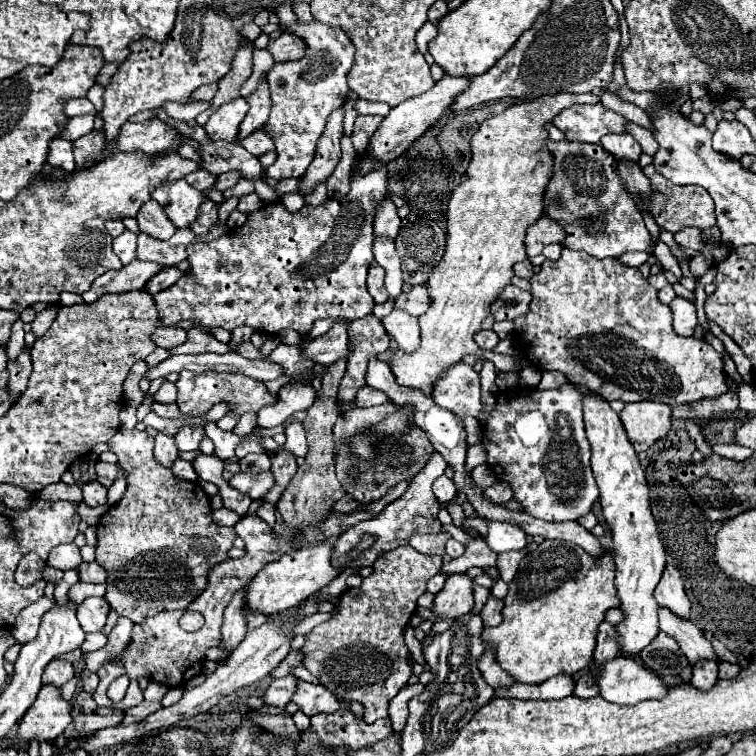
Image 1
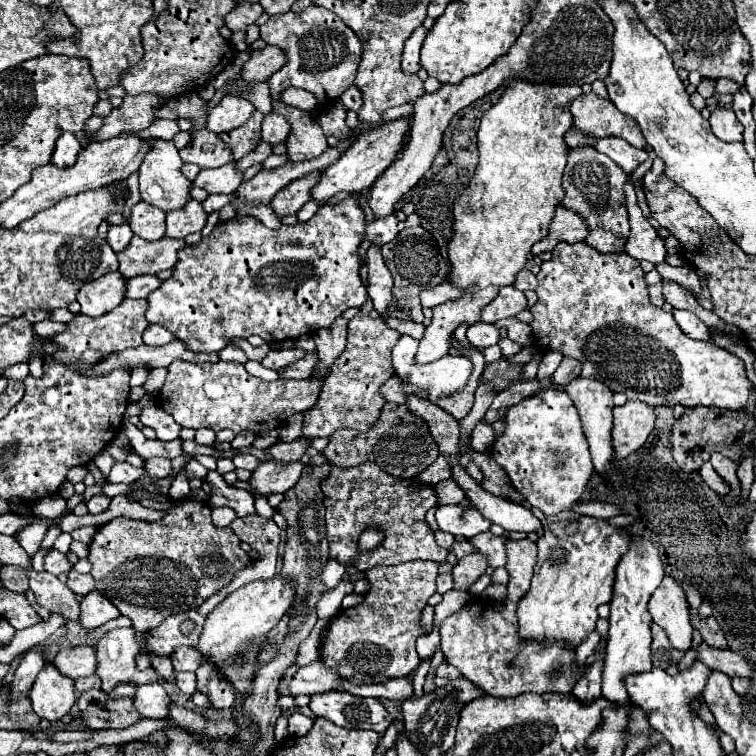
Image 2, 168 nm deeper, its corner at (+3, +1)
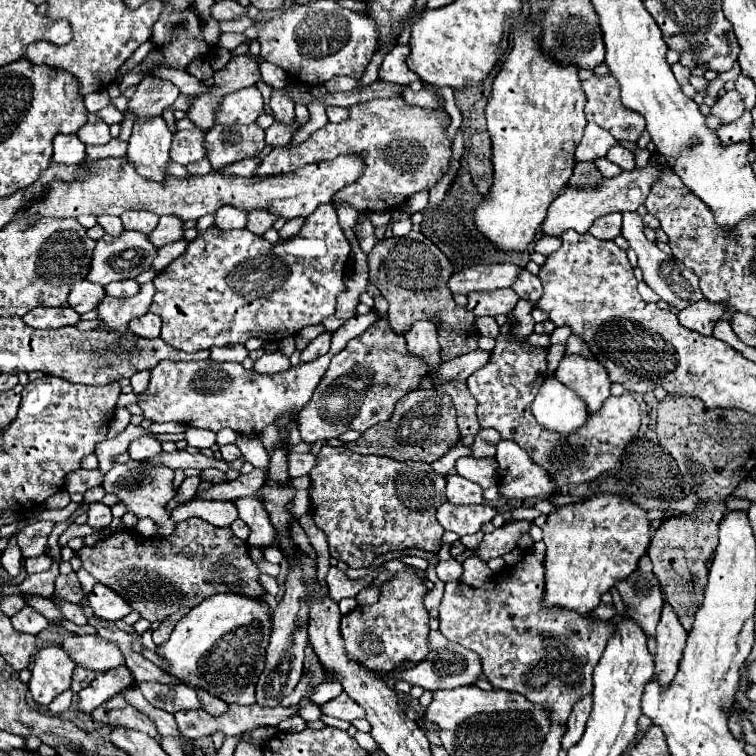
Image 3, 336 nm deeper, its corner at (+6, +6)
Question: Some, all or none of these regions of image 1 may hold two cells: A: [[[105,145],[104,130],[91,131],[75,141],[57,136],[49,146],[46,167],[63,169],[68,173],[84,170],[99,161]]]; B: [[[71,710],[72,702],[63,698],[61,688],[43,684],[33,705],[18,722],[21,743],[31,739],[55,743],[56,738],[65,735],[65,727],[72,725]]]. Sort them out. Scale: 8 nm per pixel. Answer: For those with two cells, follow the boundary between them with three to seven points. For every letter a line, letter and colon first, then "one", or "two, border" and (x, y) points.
A: two, border (72, 141), (73, 157), (77, 168)
B: one

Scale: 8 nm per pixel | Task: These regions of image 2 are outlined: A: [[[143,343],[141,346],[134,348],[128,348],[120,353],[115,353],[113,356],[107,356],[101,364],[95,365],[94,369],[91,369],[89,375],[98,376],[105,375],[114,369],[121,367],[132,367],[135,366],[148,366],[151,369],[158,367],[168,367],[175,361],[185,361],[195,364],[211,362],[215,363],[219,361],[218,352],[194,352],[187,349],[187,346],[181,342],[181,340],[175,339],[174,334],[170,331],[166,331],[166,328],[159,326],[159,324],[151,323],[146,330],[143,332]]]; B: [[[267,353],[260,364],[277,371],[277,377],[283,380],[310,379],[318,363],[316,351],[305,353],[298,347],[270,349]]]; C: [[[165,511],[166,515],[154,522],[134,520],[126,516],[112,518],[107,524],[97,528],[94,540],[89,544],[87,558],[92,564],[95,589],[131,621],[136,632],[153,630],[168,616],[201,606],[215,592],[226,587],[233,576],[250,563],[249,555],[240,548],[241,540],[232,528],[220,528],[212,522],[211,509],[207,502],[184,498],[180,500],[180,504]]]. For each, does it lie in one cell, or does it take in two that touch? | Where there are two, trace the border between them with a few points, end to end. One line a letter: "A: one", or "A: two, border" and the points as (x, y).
A: two, border (175, 339), (165, 344), (154, 346), (142, 343)
B: two, border (305, 353), (299, 359), (277, 371)
C: one

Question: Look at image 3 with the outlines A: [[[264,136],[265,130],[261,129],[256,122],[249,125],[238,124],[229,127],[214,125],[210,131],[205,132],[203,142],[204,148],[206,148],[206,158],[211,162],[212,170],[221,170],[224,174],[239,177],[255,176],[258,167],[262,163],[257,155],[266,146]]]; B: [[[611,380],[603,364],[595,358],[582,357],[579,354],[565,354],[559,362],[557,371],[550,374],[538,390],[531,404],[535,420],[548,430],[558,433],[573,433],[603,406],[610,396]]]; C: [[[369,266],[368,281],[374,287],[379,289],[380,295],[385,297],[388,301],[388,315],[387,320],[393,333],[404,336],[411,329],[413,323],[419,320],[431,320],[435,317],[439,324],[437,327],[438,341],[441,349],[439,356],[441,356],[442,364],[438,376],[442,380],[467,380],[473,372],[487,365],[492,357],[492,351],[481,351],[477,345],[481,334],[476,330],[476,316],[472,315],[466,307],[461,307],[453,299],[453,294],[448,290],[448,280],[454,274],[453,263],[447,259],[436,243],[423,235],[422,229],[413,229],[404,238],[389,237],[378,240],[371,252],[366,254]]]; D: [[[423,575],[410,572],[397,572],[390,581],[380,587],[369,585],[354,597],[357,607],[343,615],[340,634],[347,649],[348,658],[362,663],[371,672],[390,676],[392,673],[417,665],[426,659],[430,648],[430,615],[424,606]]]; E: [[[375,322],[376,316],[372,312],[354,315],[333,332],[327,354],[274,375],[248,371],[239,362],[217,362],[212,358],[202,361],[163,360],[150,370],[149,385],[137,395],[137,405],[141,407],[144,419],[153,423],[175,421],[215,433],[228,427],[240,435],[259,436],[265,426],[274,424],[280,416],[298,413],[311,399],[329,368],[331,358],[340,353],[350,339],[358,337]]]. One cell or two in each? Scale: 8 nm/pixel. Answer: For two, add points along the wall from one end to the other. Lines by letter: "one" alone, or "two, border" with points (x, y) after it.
A: two, border (256, 156), (243, 158), (220, 169)
B: two, border (553, 375), (578, 395), (586, 404), (587, 410), (590, 413)
C: two, border (477, 349), (459, 356), (442, 362)
D: two, border (381, 586), (380, 594), (375, 602), (369, 605), (358, 605)
E: one

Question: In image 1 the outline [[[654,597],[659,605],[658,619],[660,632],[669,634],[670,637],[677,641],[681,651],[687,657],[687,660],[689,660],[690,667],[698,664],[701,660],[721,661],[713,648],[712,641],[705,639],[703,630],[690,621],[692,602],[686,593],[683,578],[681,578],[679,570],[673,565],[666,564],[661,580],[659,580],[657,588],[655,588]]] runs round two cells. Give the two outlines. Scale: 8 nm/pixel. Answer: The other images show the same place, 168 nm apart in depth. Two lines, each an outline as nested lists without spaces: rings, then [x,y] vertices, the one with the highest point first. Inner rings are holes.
[[[666,564],[661,580],[655,588],[654,597],[659,608],[669,609],[681,620],[690,620],[692,602],[686,593],[683,578],[679,570],[671,564]]]
[[[659,608],[659,630],[673,637],[681,651],[689,660],[690,667],[701,660],[720,662],[720,657],[713,648],[712,641],[705,639],[703,630],[690,620],[681,620],[669,609]]]

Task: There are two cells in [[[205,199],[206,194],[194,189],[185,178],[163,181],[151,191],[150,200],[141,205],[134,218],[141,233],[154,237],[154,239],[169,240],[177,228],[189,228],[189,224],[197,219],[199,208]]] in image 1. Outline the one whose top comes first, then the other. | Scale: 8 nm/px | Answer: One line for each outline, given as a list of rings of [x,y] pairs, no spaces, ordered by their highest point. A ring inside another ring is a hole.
[[[184,178],[163,181],[151,191],[150,199],[161,205],[175,227],[189,228],[189,224],[197,219],[206,194],[194,189]]]
[[[150,199],[143,203],[134,217],[138,223],[139,231],[154,239],[169,240],[177,231],[161,205]]]

